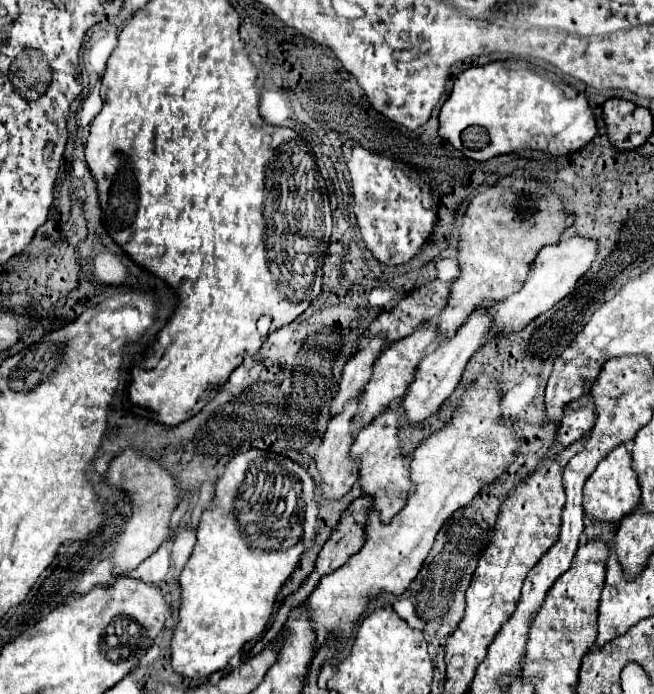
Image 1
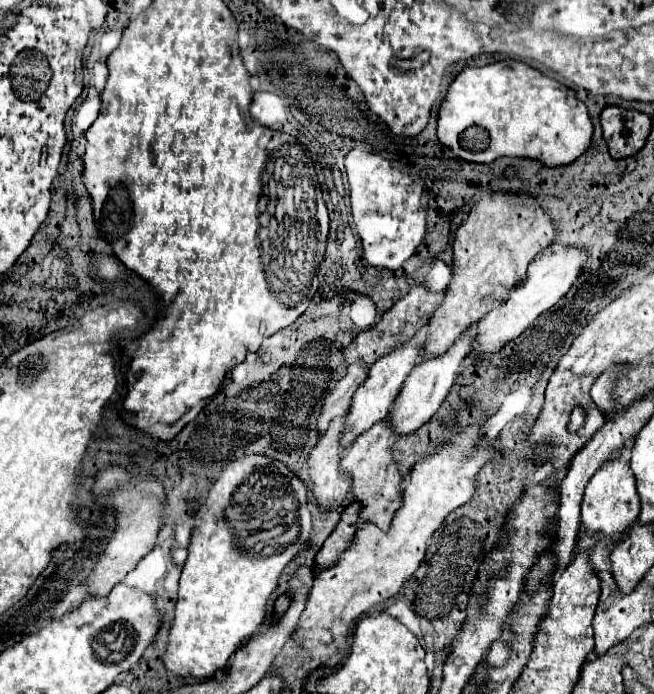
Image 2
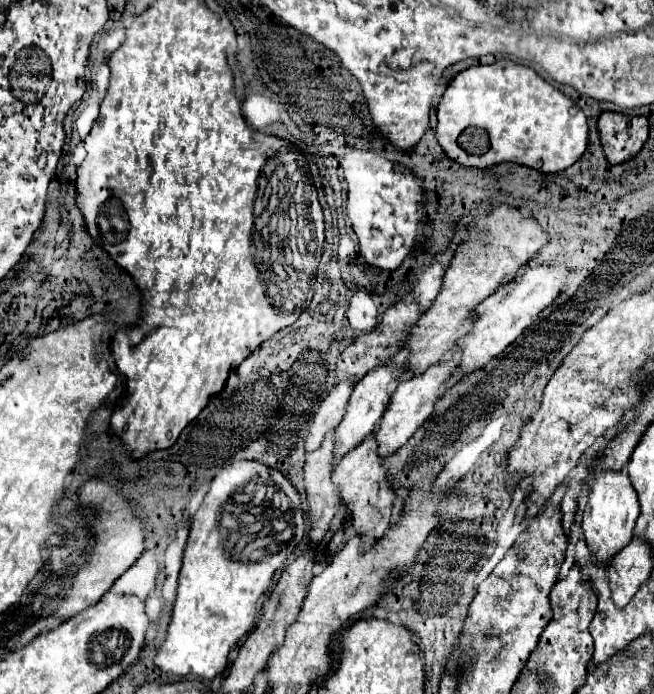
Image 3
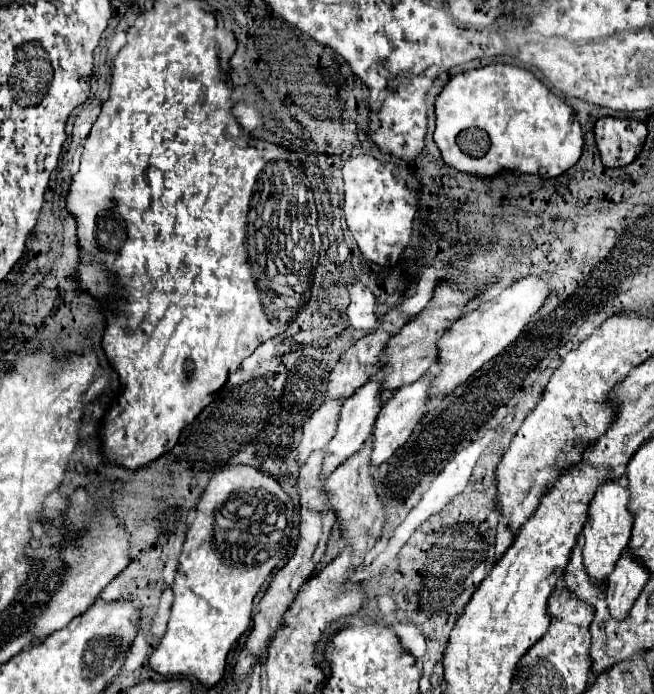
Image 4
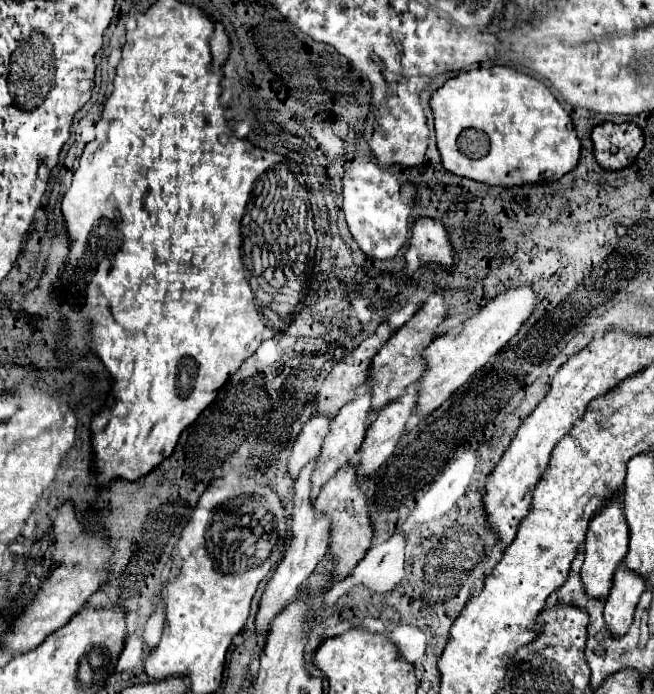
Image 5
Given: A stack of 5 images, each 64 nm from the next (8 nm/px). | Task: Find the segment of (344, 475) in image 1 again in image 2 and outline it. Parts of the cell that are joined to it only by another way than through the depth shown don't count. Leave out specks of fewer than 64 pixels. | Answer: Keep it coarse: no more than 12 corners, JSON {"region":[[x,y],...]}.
{"region":[[344,416],[308,454],[320,508],[344,506],[350,478],[338,472]]}

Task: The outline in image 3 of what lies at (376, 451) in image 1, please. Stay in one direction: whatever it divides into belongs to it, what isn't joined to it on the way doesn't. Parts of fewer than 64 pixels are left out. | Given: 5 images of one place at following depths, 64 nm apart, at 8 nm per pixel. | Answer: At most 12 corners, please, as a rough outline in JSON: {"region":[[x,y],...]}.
{"region":[[368,436],[332,472],[362,548],[392,516],[376,440]]}

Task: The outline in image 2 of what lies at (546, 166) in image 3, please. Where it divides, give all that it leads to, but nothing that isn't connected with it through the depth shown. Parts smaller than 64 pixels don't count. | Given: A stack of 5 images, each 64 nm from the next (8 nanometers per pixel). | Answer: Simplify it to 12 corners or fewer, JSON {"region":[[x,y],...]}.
{"region":[[518,60],[466,68],[440,104],[456,158],[568,166],[586,106]]}

